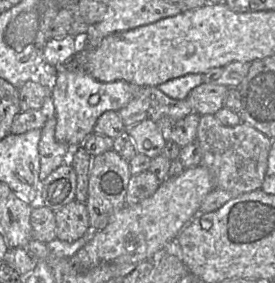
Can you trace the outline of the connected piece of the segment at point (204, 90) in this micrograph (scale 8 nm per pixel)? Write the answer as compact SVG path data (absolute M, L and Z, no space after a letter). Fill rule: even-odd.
M202 83L190 91L186 100L198 115L212 114L224 107L229 88L224 85Z

